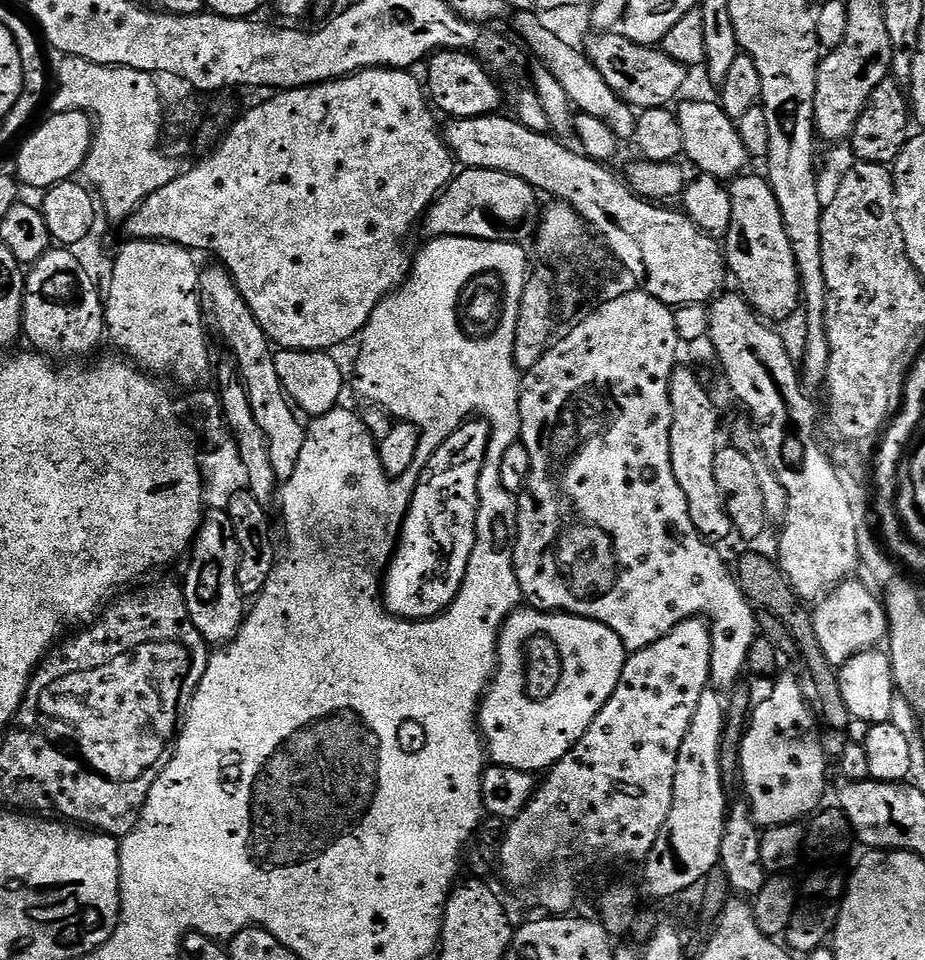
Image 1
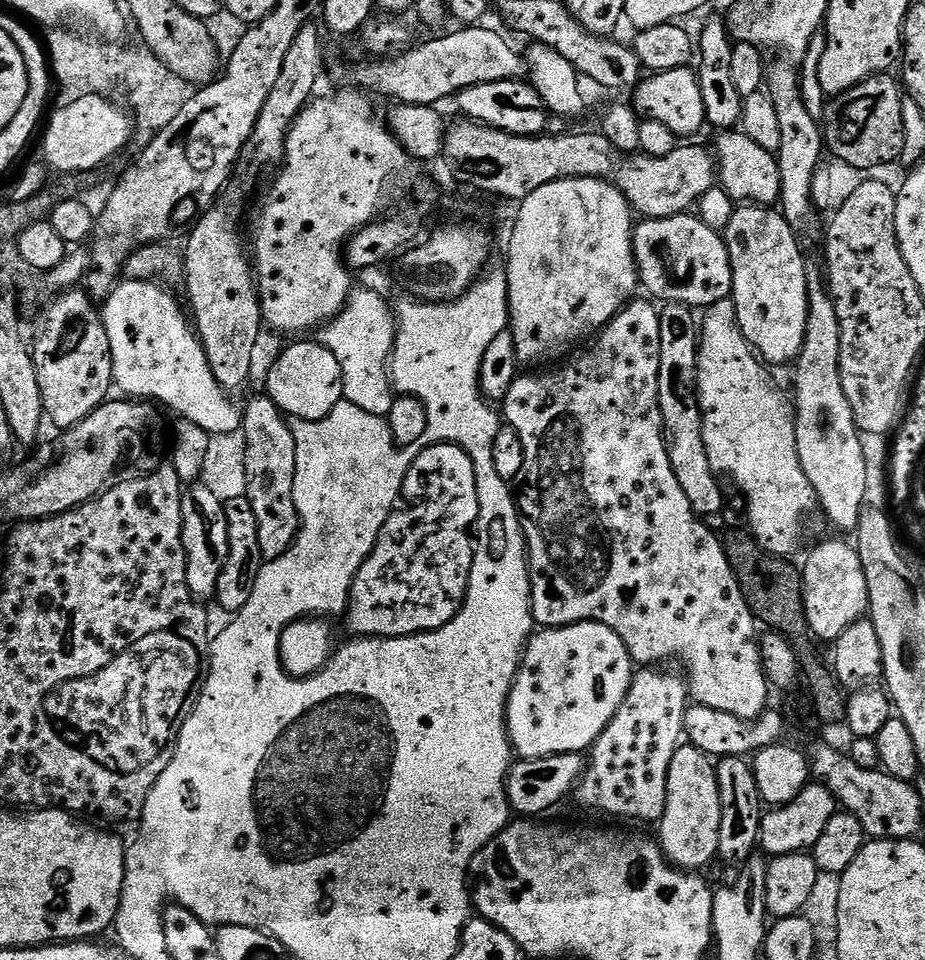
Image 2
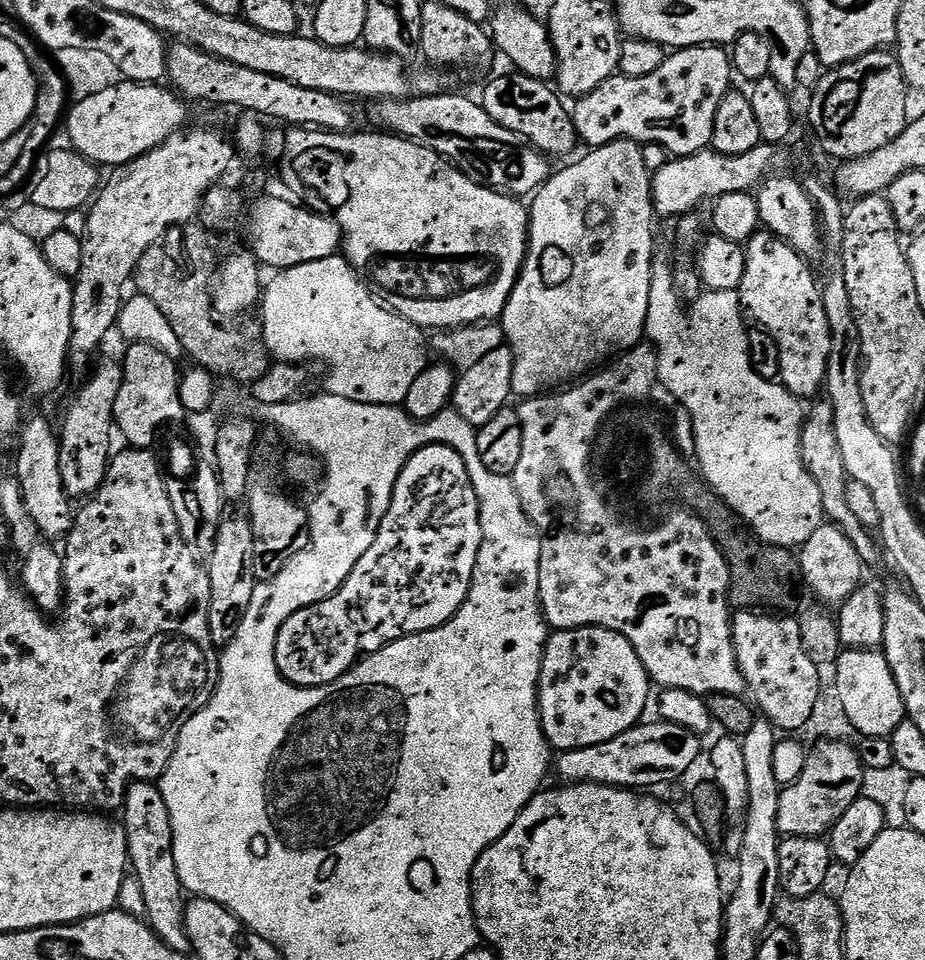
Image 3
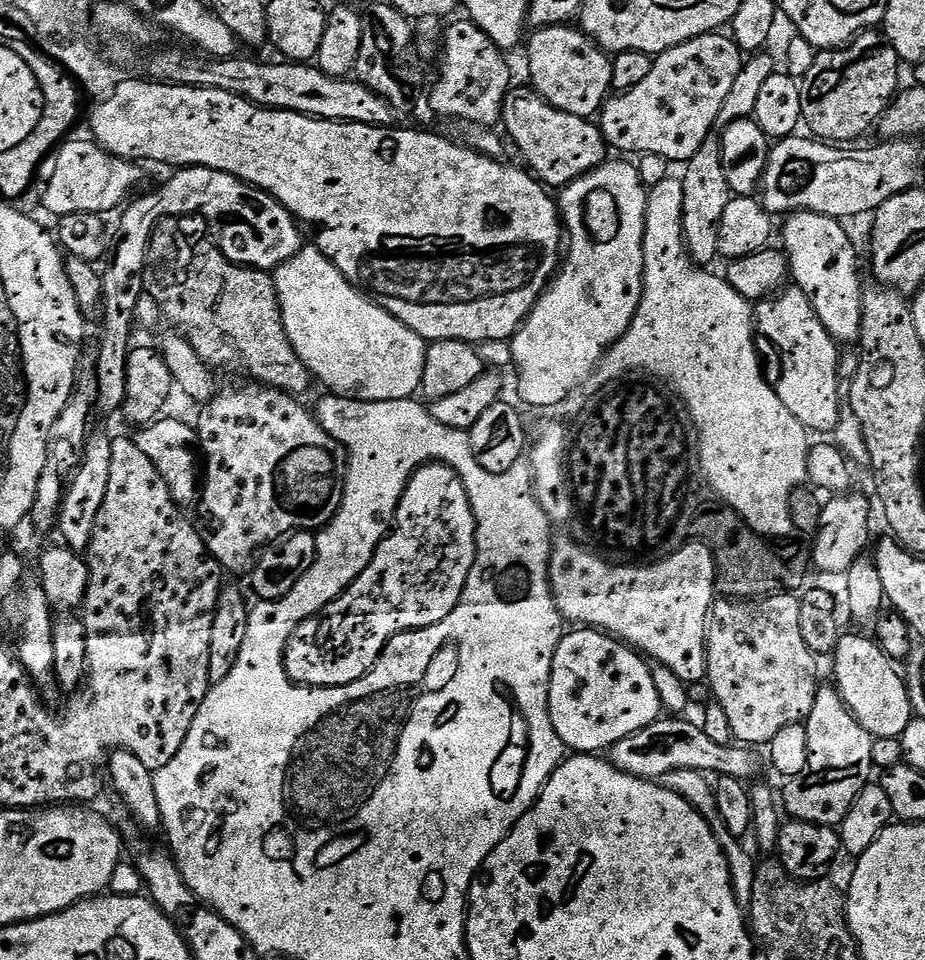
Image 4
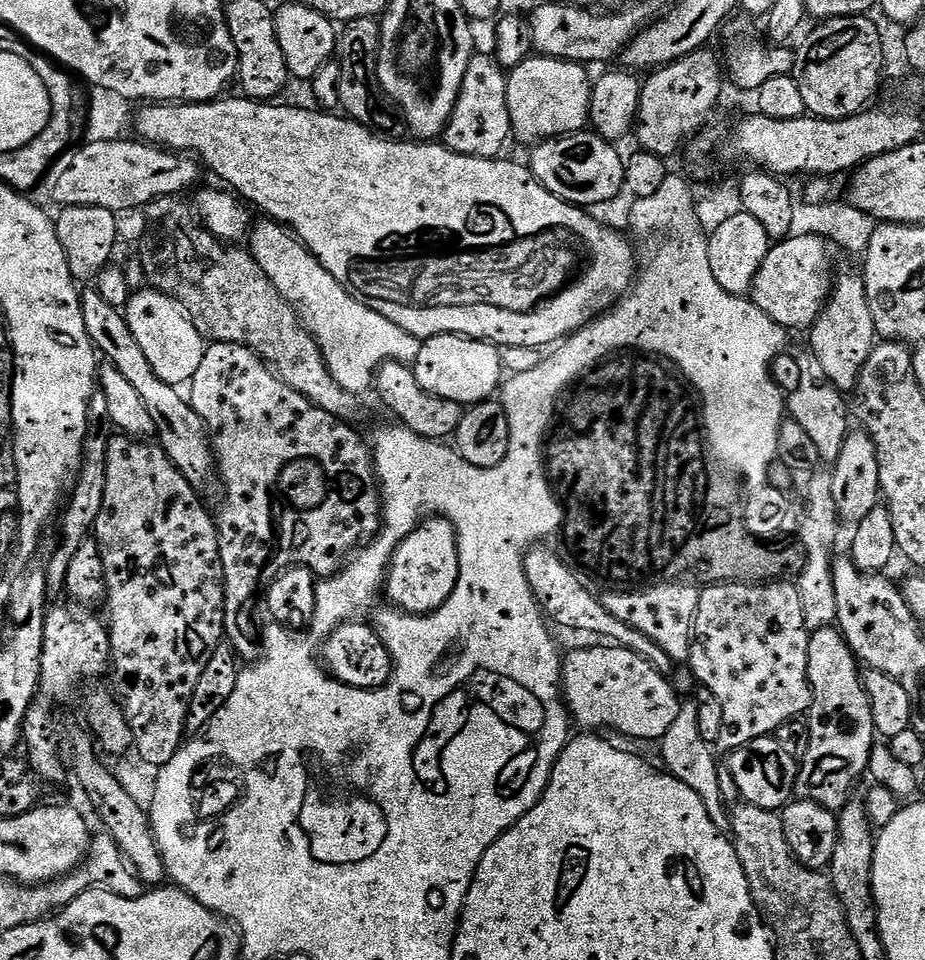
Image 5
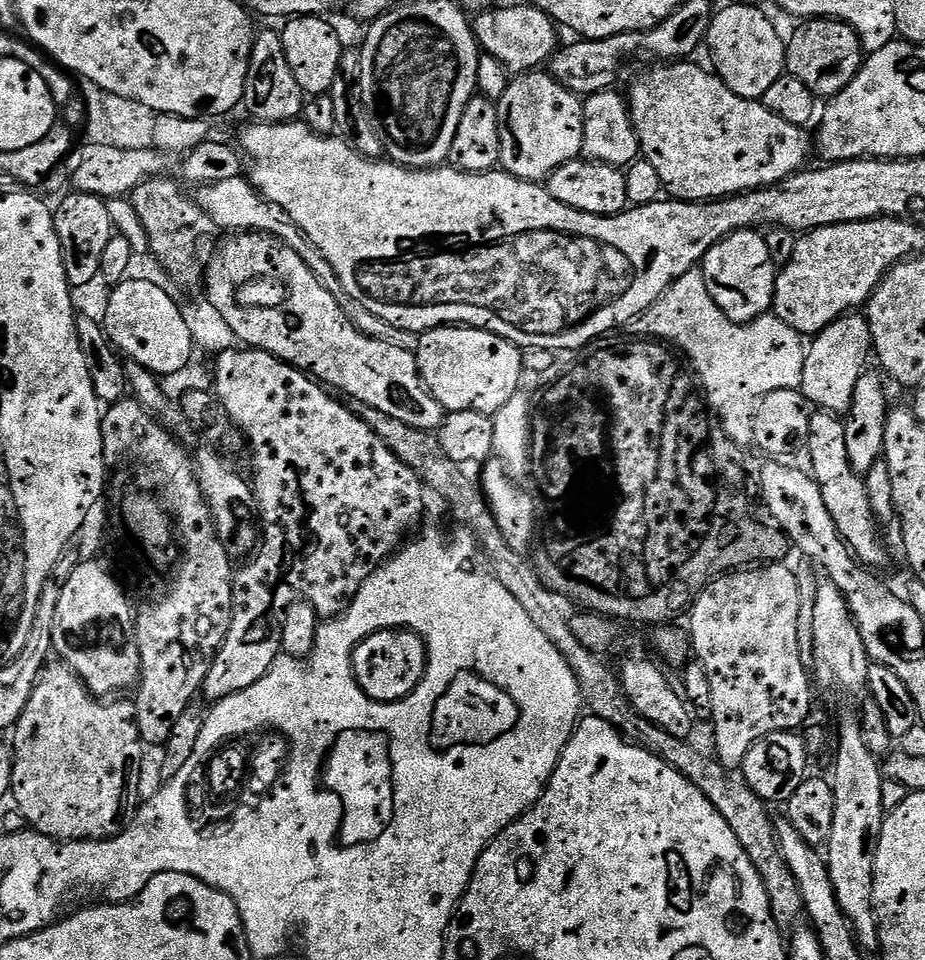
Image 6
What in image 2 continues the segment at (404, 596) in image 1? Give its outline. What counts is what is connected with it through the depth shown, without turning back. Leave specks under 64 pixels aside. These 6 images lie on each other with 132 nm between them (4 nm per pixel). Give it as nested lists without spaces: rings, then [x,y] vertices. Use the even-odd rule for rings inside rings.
[[[433,444],[425,447],[425,449],[425,452],[423,450],[417,451],[416,460],[413,461],[404,479],[402,496],[405,501],[408,499],[412,505],[404,509],[401,507],[392,513],[391,523],[393,525],[404,524],[404,528],[398,529],[397,532],[386,530],[382,534],[378,534],[378,542],[374,546],[374,550],[366,558],[366,562],[360,567],[352,583],[352,594],[347,597],[346,604],[348,604],[348,628],[352,631],[351,635],[353,637],[383,638],[386,636],[414,636],[417,632],[432,632],[444,624],[449,624],[459,614],[460,607],[464,604],[464,595],[468,593],[468,579],[472,569],[472,554],[474,551],[474,540],[471,535],[468,537],[468,531],[470,533],[473,531],[476,519],[480,516],[476,471],[470,457],[457,444]]]

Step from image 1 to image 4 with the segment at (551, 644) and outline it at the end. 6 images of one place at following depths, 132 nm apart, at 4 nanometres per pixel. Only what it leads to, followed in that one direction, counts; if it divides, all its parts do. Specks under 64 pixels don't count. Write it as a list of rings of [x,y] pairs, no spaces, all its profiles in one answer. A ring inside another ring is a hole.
[[[580,626],[575,630],[565,631],[554,654],[548,695],[550,722],[554,722],[554,730],[562,738],[565,749],[576,754],[600,754],[603,748],[610,750],[622,738],[630,738],[630,734],[661,719],[660,699],[658,690],[654,690],[649,661],[641,653],[595,628]]]

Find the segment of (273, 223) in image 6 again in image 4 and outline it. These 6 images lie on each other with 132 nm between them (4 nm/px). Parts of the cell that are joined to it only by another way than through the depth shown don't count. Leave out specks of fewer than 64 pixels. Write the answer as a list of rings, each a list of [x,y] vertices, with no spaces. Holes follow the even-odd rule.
[[[315,246],[301,247],[285,264],[274,270],[276,293],[280,299],[282,322],[298,358],[311,375],[325,384],[333,396],[362,402],[411,400],[421,391],[428,344],[410,326],[394,318],[382,306],[372,303],[346,279]]]

